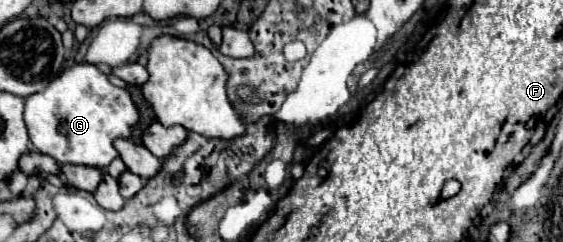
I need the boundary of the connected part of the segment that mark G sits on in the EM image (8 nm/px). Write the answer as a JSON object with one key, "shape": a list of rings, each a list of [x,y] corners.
{"shape":[[[74,63],[64,69],[44,91],[26,97],[24,121],[36,151],[50,155],[58,163],[88,165],[106,169],[118,157],[114,139],[130,139],[140,113],[126,89],[114,87],[96,65]]]}

